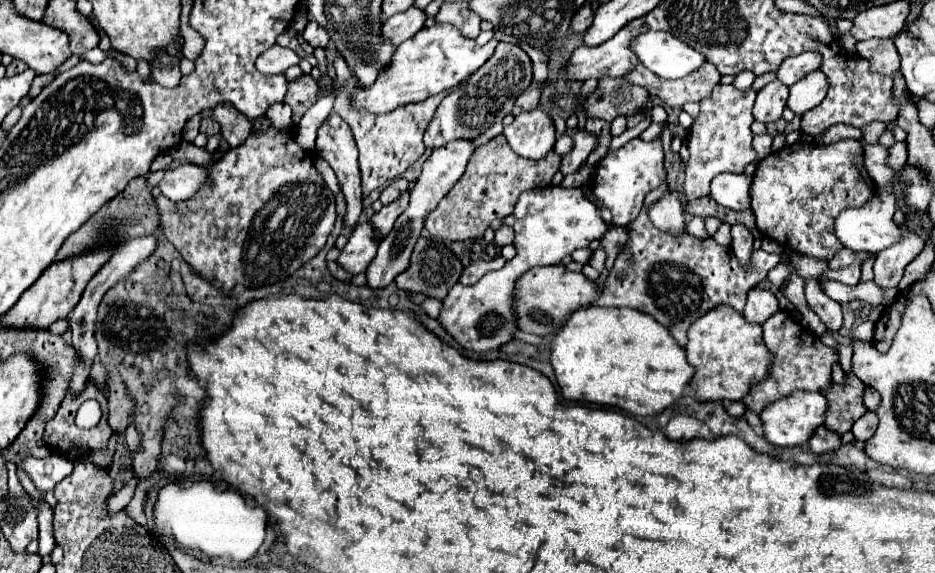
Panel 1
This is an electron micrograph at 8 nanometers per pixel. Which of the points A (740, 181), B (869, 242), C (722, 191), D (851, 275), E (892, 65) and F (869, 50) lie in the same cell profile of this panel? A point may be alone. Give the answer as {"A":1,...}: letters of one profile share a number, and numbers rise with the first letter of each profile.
{"A":1,"B":2,"C":1,"D":3,"E":4,"F":4}

